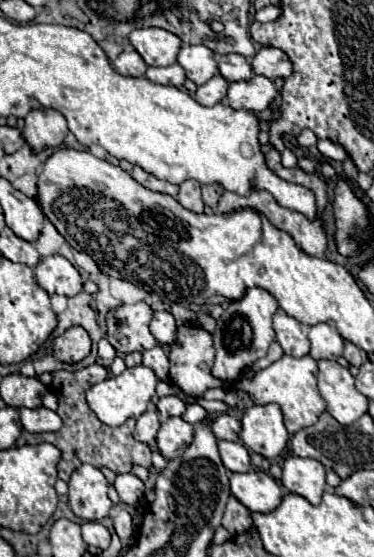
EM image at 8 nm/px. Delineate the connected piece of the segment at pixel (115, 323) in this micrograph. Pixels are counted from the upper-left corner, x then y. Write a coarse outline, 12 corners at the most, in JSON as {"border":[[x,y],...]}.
{"border":[[146,302],[122,304],[110,316],[108,342],[118,354],[154,348]]}

